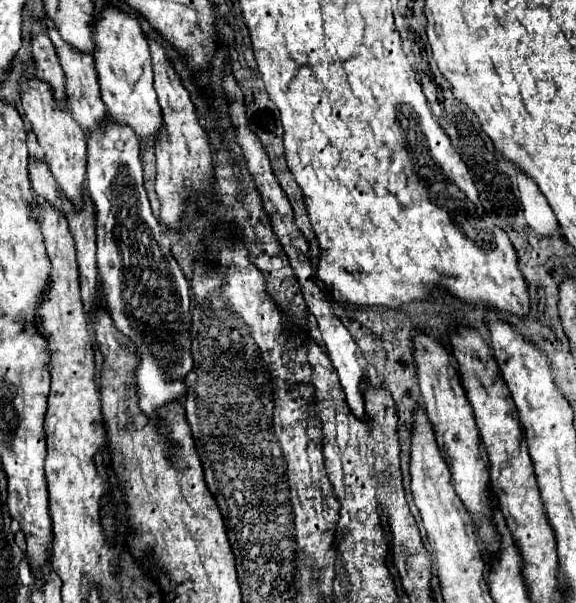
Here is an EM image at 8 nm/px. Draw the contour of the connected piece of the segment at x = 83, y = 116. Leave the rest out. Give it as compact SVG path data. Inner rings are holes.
M48 20L48 32L50 32L50 40L56 46L56 54L64 68L64 74L66 74L66 96L68 96L66 108L72 114L72 118L78 122L78 126L84 130L84 134L90 136L100 126L100 118L106 116L106 106L100 98L100 84L98 84L96 68L94 68L94 58L90 54L80 54L78 50L72 50L72 46L68 46L60 38L58 30L50 24L50 20Z

